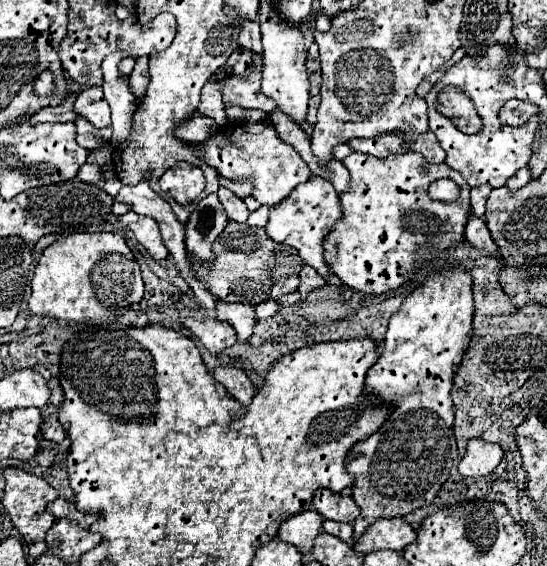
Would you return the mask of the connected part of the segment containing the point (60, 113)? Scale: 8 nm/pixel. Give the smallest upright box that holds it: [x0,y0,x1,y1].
[29,100,77,124]

